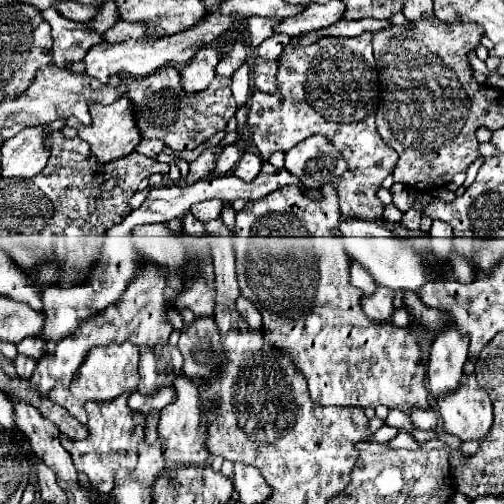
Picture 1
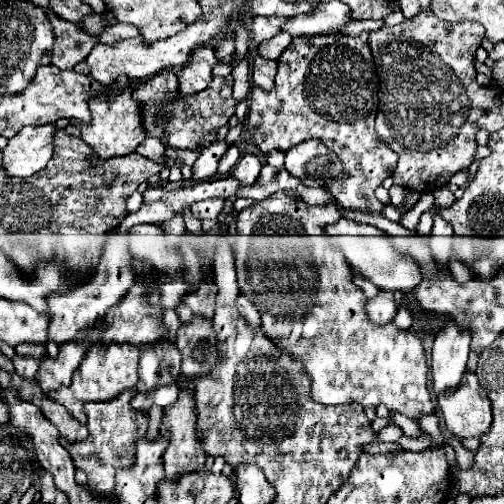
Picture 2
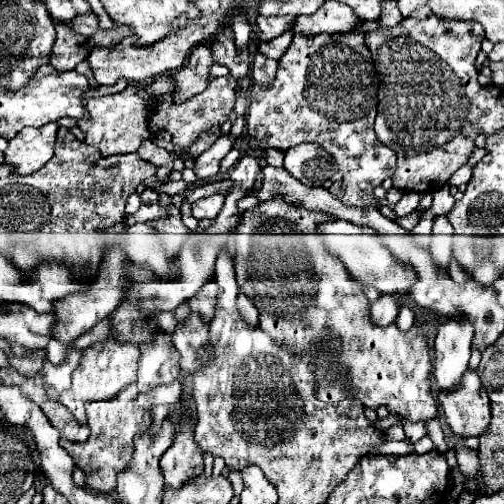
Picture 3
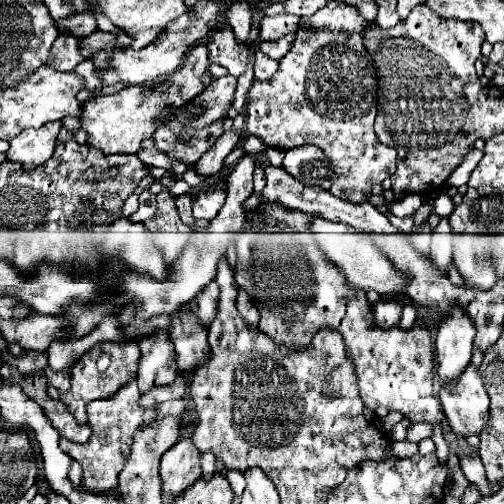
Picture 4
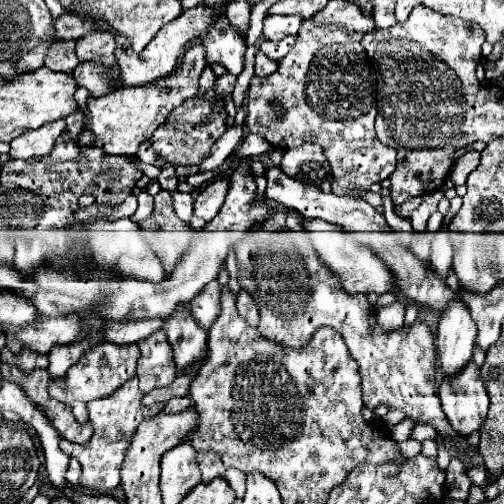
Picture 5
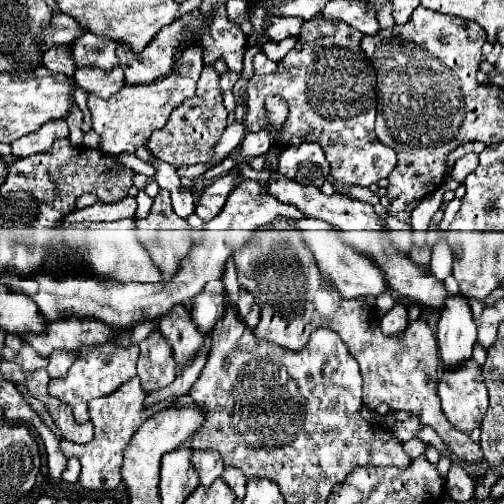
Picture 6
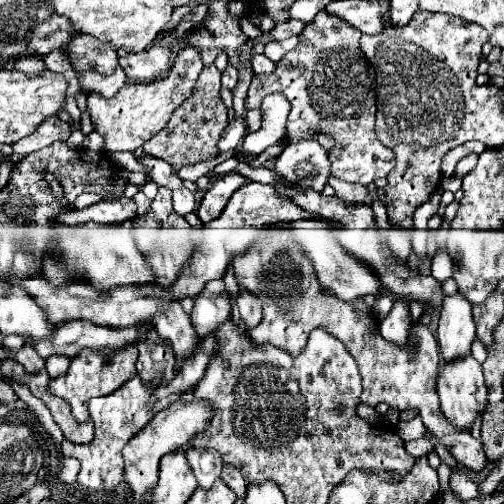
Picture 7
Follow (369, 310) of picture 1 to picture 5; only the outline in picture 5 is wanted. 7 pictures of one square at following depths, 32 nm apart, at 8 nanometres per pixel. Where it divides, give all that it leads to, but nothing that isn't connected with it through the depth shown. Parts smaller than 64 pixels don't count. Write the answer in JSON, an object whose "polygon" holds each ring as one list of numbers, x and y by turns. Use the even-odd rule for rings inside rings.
{"polygon":[[396,302,388,308,378,308,376,310,376,318,378,318,378,324,384,332,396,332,396,330,402,330,404,328,404,310,406,306]]}

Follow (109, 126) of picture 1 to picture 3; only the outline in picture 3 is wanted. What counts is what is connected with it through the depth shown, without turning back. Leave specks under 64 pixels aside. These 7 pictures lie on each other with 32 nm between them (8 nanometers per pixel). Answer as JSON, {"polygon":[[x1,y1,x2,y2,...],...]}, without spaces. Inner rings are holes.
{"polygon":[[126,86,122,92,102,98,90,98,86,102,86,120,78,120,78,126,86,134,86,144,96,146,102,156,114,156,114,154,130,154,136,152,142,144,142,140,152,136,148,114,152,112,152,98,138,96,140,86]]}

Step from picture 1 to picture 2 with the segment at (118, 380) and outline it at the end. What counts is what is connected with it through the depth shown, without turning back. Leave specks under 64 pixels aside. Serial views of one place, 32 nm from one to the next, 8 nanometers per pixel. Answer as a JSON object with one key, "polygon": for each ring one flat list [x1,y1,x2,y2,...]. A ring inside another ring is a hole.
{"polygon":[[116,342,92,344,88,348,88,354,84,354,84,360,80,362,80,368,76,368,70,388,52,392,50,398,60,402,62,406,66,406,68,412,80,424,86,424,86,412,84,412,86,402,112,400,120,392,136,386,136,382,138,382,138,354,140,354,138,346,134,346,134,344,116,344]]}

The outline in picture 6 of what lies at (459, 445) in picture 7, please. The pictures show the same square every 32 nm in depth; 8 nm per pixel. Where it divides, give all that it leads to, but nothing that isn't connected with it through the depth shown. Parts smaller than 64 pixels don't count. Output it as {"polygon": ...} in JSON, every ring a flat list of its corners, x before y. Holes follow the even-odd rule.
{"polygon":[[276,220,276,224,270,224,268,230,258,232,246,246,236,250,234,256,240,288,256,296,256,302,262,308,260,324,252,330,254,336,286,350,300,352,316,328,330,328,342,338,350,354,360,364,360,374,364,378,362,402,368,408,374,410,384,402,390,410,410,412,412,416,418,416,424,426,430,426,458,460,466,464,480,464,480,444,474,442,470,434,456,432,442,414,440,398,436,396,440,354,428,324,416,320,408,326,408,332,404,332,404,340,388,340,380,332,373,308,363,297,345,299,336,296,336,292,320,280,320,272,316,272,316,264,312,264,312,254,298,238,298,232,288,228,294,228,294,220]]}

